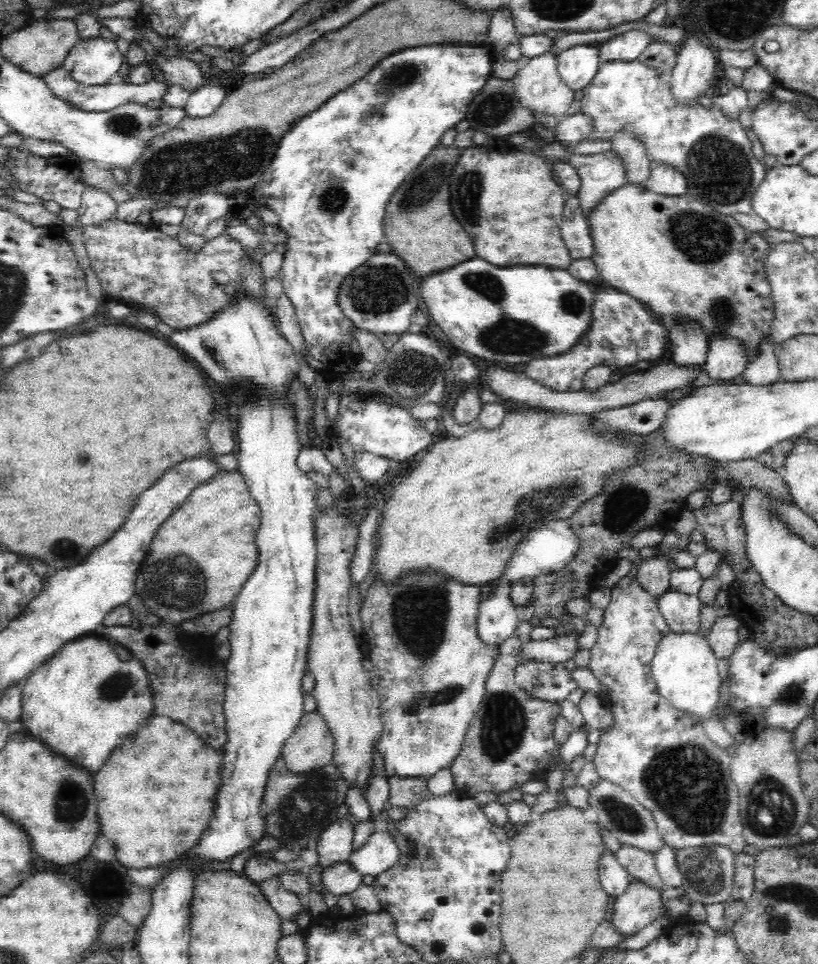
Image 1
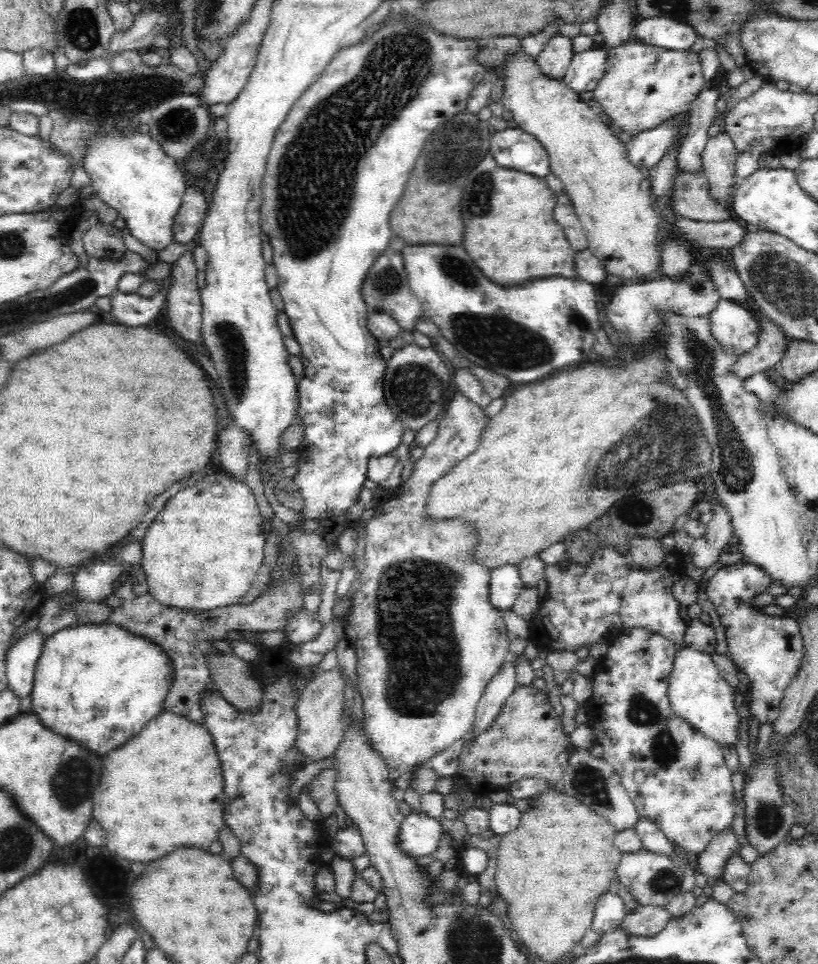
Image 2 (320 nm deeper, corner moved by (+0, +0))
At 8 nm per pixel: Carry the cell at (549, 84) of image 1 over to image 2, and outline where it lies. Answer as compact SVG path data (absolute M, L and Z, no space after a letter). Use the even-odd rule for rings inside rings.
M556 34L546 42L535 63L548 78L562 79L574 56L572 38Z

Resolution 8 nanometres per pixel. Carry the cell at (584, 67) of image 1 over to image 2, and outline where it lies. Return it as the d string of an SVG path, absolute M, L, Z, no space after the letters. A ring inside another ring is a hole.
M590 49L575 53L562 79L574 92L593 91L605 72L606 60L605 49Z

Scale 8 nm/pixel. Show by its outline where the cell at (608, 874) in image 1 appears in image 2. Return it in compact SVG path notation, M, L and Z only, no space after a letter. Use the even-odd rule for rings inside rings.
M604 894L596 902L594 910L594 920L592 920L591 930L602 936L604 933L614 931L624 921L628 914L622 898L615 894Z

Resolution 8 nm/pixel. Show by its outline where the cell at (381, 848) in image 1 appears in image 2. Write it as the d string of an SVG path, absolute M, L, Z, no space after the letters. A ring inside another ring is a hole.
M412 812L403 818L398 845L408 856L426 856L436 851L443 833L437 818Z

